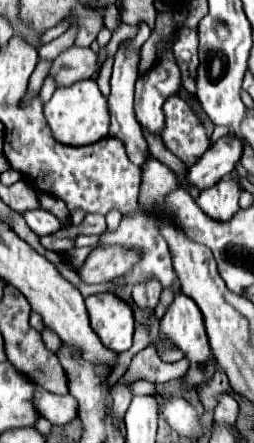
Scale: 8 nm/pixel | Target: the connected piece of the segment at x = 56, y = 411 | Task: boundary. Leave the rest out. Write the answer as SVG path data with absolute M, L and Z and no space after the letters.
M38 387L34 405L38 407L40 415L46 417L52 425L66 425L78 417L78 403L74 403L72 395L54 395Z

